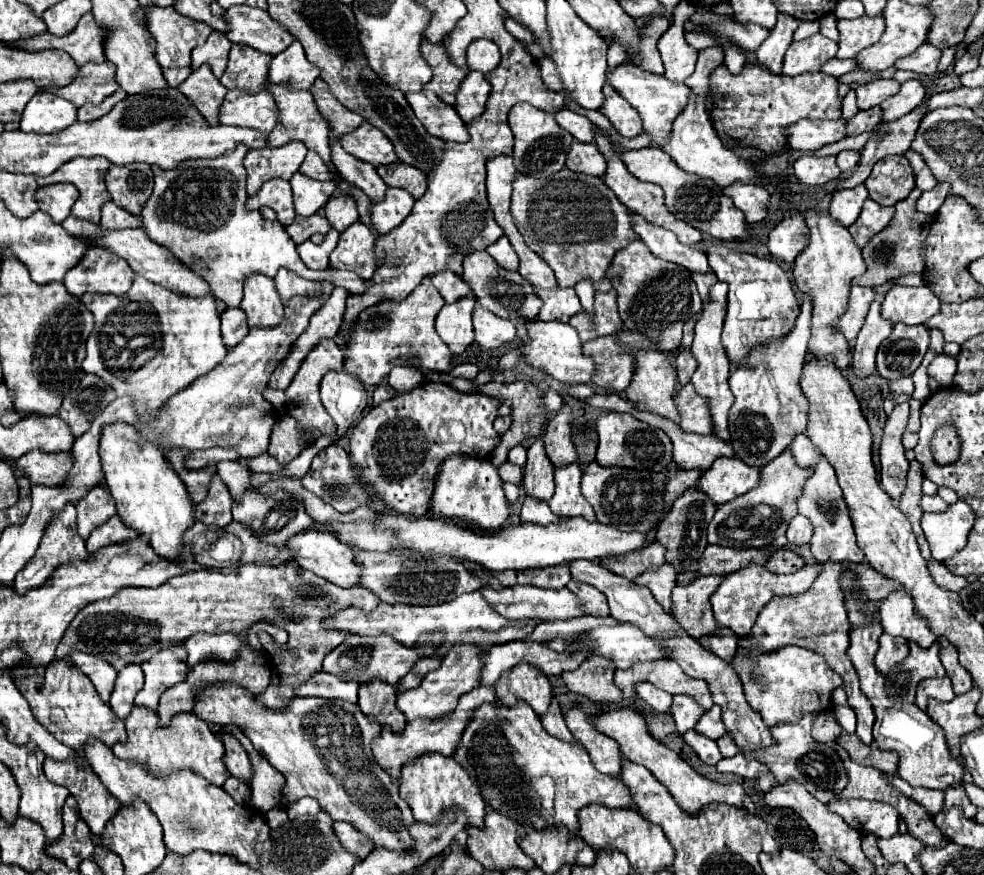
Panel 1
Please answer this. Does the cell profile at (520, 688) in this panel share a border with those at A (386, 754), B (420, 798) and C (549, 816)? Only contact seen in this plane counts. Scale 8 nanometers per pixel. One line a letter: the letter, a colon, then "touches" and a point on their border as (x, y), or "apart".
A: touches (496, 694)
B: apart
C: touches (523, 703)

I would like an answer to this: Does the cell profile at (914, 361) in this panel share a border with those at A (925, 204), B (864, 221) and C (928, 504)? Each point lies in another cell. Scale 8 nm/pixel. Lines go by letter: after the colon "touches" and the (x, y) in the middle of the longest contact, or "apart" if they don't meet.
A: apart
B: apart
C: apart

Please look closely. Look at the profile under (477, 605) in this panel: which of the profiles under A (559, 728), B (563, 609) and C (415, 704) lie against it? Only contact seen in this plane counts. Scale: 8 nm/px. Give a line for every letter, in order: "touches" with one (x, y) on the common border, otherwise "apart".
A: apart
B: touches (493, 608)
C: touches (473, 630)

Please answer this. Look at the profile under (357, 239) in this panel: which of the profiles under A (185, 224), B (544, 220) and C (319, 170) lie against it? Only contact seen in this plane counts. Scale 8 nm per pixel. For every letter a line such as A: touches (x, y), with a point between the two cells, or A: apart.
A: touches (351, 271)
B: apart
C: apart

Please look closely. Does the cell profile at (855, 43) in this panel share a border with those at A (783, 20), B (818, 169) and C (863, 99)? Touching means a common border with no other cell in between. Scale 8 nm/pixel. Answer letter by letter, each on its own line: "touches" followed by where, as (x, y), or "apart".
A: apart
B: apart
C: apart

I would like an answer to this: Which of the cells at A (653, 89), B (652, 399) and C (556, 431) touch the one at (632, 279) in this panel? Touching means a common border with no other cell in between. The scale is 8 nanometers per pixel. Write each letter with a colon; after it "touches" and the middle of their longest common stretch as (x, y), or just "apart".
A: apart
B: touches (663, 351)
C: apart

